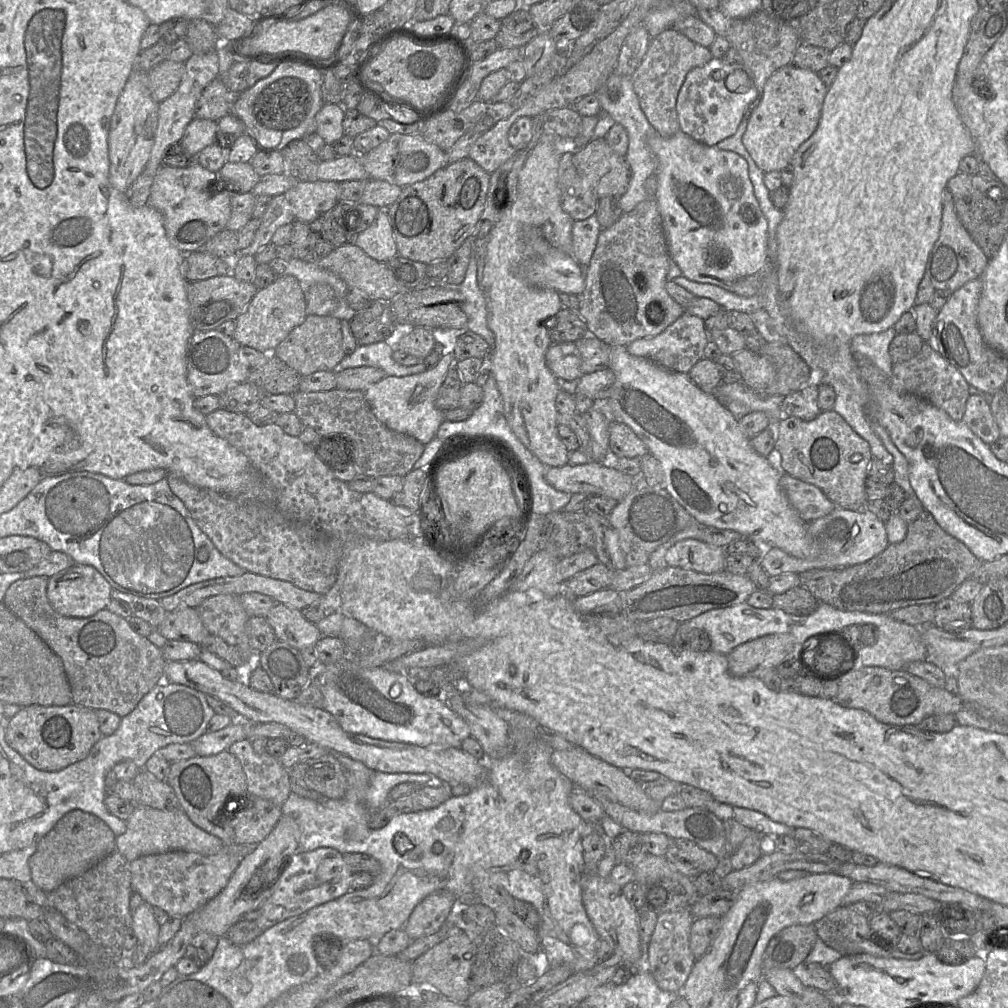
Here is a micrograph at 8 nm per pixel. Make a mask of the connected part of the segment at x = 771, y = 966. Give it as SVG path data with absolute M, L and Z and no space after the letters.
M794 925L772 937L763 954L761 964L762 979L770 970L793 970L804 963L811 952L817 933L814 925Z

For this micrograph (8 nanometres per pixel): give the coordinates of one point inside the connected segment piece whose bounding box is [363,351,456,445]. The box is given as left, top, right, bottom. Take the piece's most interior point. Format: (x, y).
(406, 404)

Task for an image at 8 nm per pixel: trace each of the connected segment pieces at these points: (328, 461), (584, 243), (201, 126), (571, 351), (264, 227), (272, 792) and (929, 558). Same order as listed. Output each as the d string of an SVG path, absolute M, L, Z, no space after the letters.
M345 435L323 437L316 452L320 460L329 468L354 463L354 445Z
M596 215L572 225L572 256L584 268L591 260L601 230Z
M195 117L186 126L180 143L192 156L196 156L206 146L220 142L217 130L216 121Z
M552 343L545 360L559 381L579 380L585 374L576 343Z
M279 194L272 197L272 200L261 217L261 223L257 229L254 239L250 246L240 250L240 254L255 255L262 247L271 243L275 231L285 225L292 224L295 221L292 206L285 194Z
M249 739L233 743L228 751L239 760L244 770L247 783L245 799L259 797L283 805L292 789L289 772L277 757L255 752Z
M924 511L915 521L909 523L905 539L888 547L874 558L854 566L837 569L810 569L799 573L799 586L808 589L820 602L843 611L867 613L891 613L904 607L921 604L937 604L950 598L957 588L984 562L977 558L968 547L946 532Z

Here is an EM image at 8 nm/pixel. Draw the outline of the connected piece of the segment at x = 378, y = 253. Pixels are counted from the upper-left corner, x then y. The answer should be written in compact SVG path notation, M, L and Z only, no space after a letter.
M380 209L372 224L357 234L353 243L379 262L387 262L396 256L397 245L387 211Z

